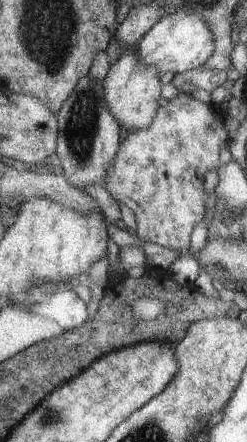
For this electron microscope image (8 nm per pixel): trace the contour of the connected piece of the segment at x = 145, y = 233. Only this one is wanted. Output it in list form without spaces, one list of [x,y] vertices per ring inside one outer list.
[[[178,92],[168,100],[165,106],[159,107],[154,119],[150,122],[150,126],[128,131],[126,138],[122,141],[121,147],[118,148],[118,155],[116,156],[114,166],[106,172],[108,178],[104,180],[103,186],[116,201],[120,202],[120,204],[126,205],[134,213],[134,217],[136,218],[135,236],[138,239],[141,239],[143,242],[162,246],[169,250],[176,250],[178,253],[188,252],[192,229],[196,225],[199,225],[204,219],[204,200],[202,200],[202,198],[204,198],[204,194],[202,194],[204,174],[206,174],[208,170],[212,170],[212,168],[217,169],[220,167],[220,162],[218,162],[218,158],[220,158],[220,146],[224,146],[226,142],[228,142],[228,134],[226,134],[226,130],[224,130],[224,124],[222,124],[220,112],[218,112],[218,110],[214,112],[214,108],[210,108],[208,104],[190,98],[186,92]]]

